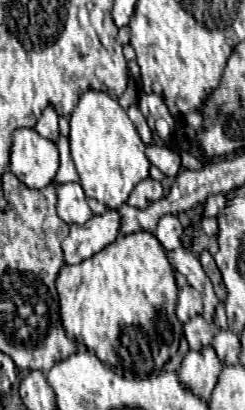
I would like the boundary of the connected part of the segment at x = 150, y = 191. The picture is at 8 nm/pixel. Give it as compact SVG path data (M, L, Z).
M145 178L133 188L133 192L129 194L127 204L135 206L135 208L147 208L151 202L157 202L161 198L163 198L161 182L153 180L153 178Z

